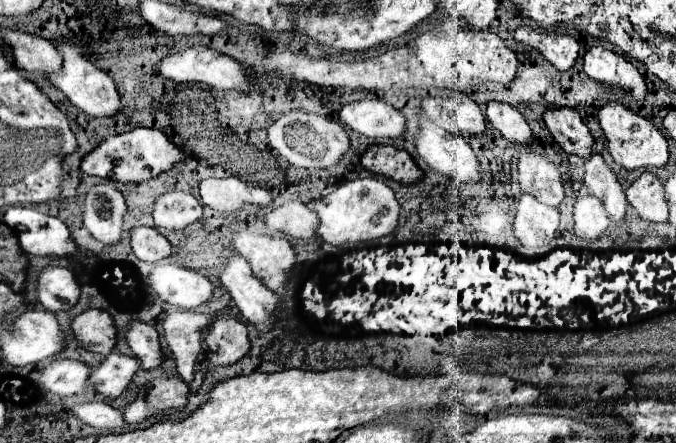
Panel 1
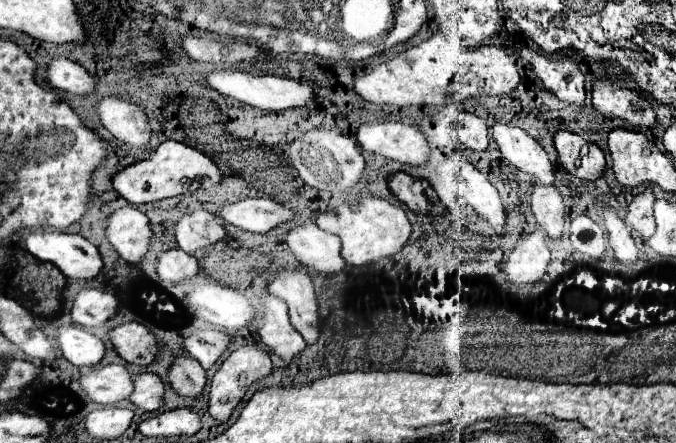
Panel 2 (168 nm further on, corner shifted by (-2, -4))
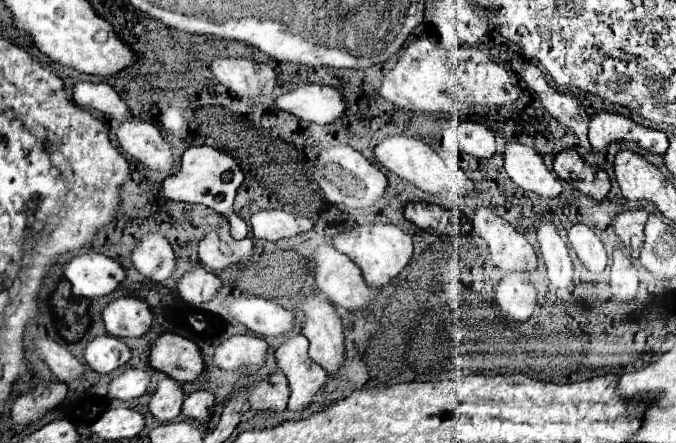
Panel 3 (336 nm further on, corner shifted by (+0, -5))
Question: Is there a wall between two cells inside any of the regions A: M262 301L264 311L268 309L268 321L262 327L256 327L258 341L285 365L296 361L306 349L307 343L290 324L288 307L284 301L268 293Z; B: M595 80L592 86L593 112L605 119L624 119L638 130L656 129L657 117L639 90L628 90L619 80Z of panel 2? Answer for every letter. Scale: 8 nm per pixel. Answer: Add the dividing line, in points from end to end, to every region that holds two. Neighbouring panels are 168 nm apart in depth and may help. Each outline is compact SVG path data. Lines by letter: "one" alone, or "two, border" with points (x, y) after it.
A: one
B: one

